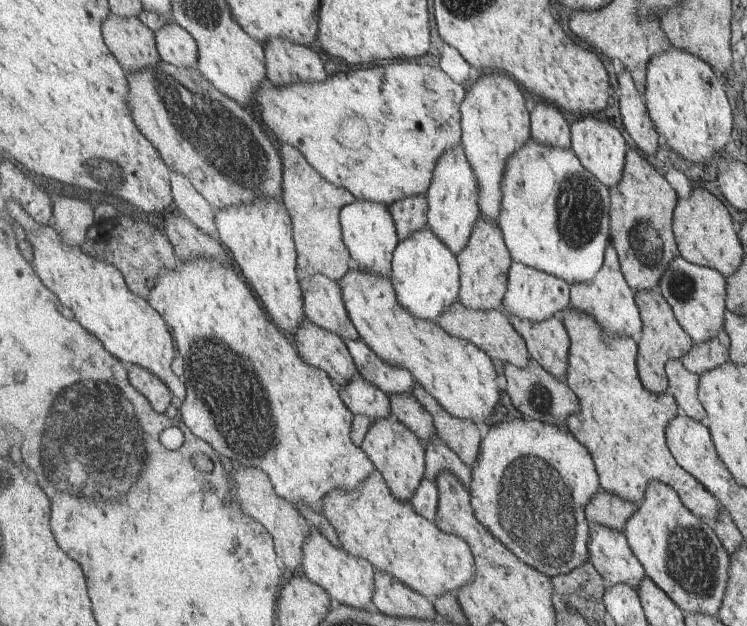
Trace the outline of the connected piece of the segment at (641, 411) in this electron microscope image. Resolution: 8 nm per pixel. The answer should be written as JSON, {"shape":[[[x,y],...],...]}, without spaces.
{"shape":[[[573,306],[563,311],[560,316],[570,333],[572,344],[566,374],[567,383],[579,397],[582,406],[578,413],[569,416],[567,427],[591,451],[601,488],[639,505],[646,495],[650,482],[659,479],[671,485],[679,493],[687,508],[697,516],[711,523],[717,520],[723,506],[695,476],[678,463],[669,448],[666,430],[670,422],[681,412],[681,408],[671,392],[660,395],[651,392],[642,383],[638,371],[638,341],[631,335],[612,337],[595,317]]]}

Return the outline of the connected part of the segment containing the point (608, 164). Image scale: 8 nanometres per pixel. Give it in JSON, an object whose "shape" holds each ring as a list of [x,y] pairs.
{"shape":[[[596,115],[576,117],[570,127],[572,130],[572,148],[582,160],[583,166],[586,166],[609,188],[618,185],[624,175],[629,148],[621,130],[605,120],[600,120]]]}

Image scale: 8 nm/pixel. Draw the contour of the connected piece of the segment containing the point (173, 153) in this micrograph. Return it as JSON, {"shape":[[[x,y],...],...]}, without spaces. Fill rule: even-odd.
{"shape":[[[159,61],[151,67],[142,68],[141,71],[127,71],[127,79],[130,81],[130,94],[128,98],[128,105],[132,110],[135,124],[147,135],[147,138],[159,149],[164,161],[170,166],[171,172],[177,171],[184,174],[197,190],[216,208],[224,209],[235,205],[251,204],[255,202],[256,196],[259,197],[275,197],[278,201],[283,203],[283,175],[284,164],[280,150],[273,148],[271,138],[265,134],[263,126],[259,124],[248,107],[239,104],[230,96],[224,95],[200,70],[199,67],[193,68],[179,68],[177,65],[168,63],[167,61]]]}

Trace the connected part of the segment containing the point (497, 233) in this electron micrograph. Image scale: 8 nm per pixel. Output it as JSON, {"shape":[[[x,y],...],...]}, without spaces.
{"shape":[[[481,216],[458,259],[462,268],[459,300],[469,308],[480,311],[501,309],[508,291],[508,272],[514,260],[499,223]]]}

